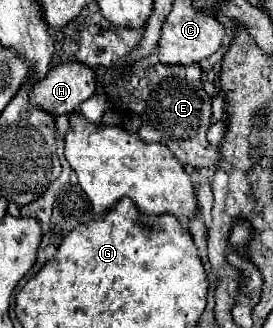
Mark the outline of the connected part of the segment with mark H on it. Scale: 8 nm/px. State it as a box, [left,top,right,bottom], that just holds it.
[30,62,96,116]

